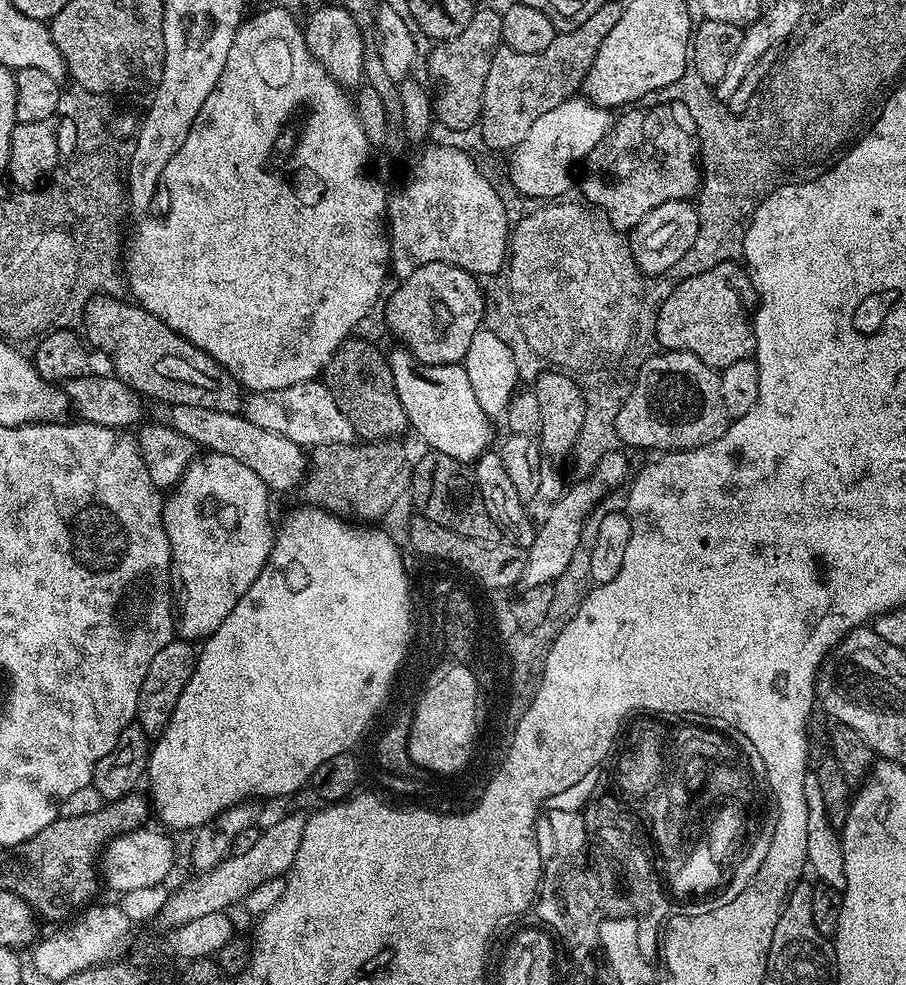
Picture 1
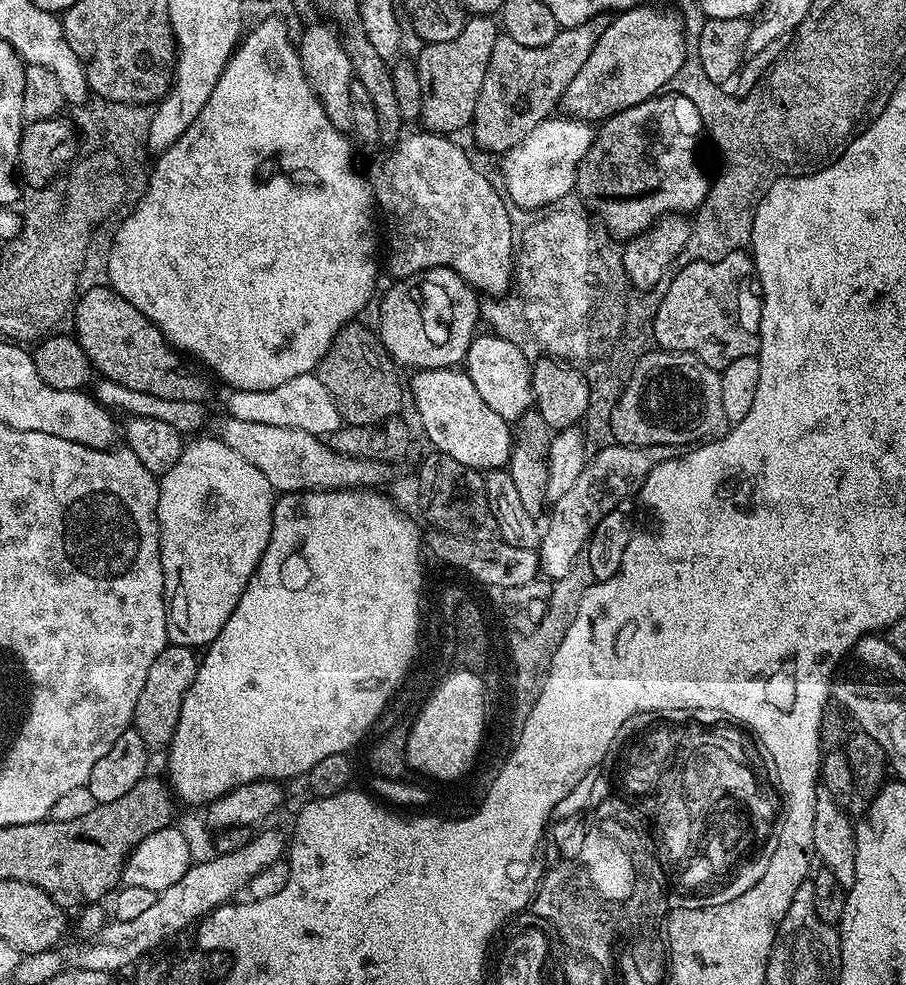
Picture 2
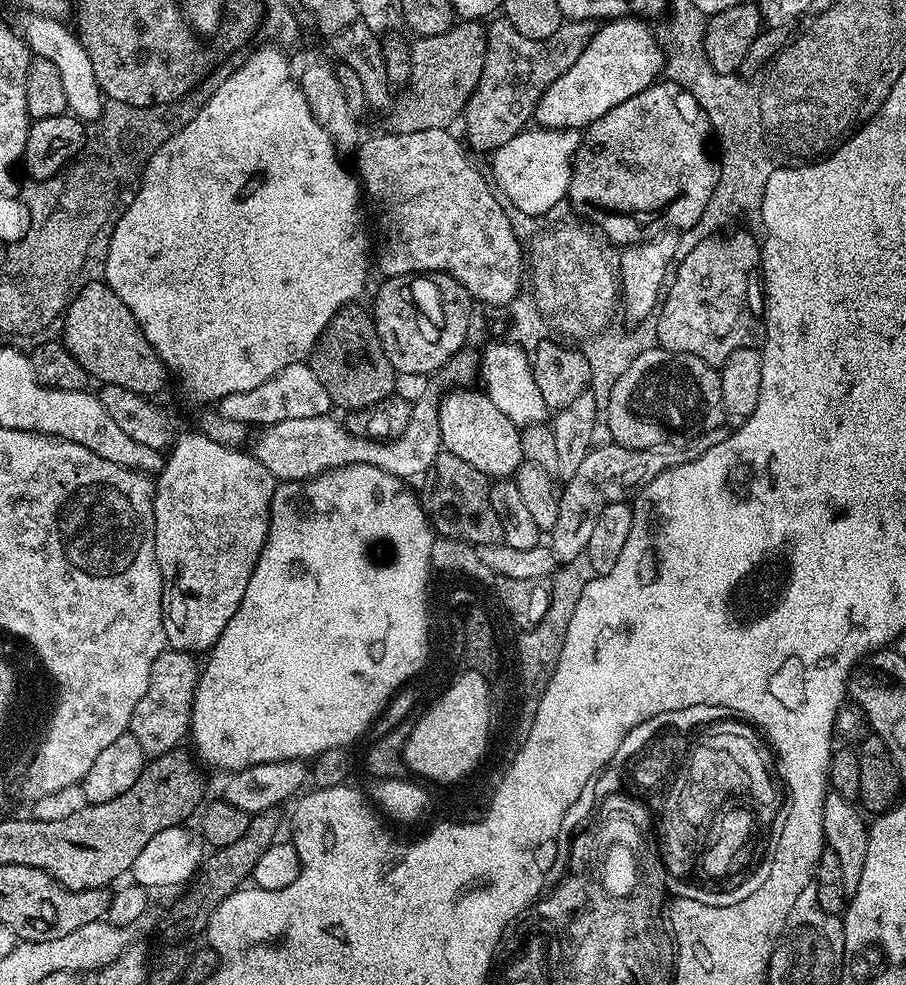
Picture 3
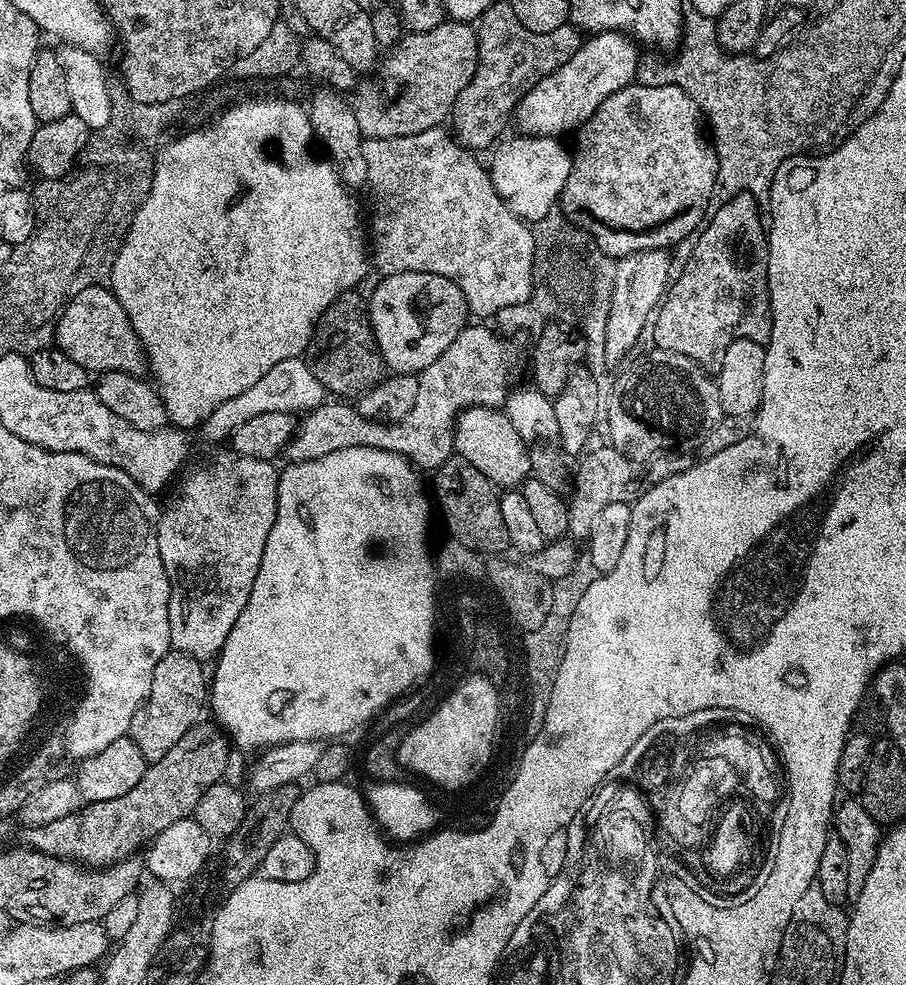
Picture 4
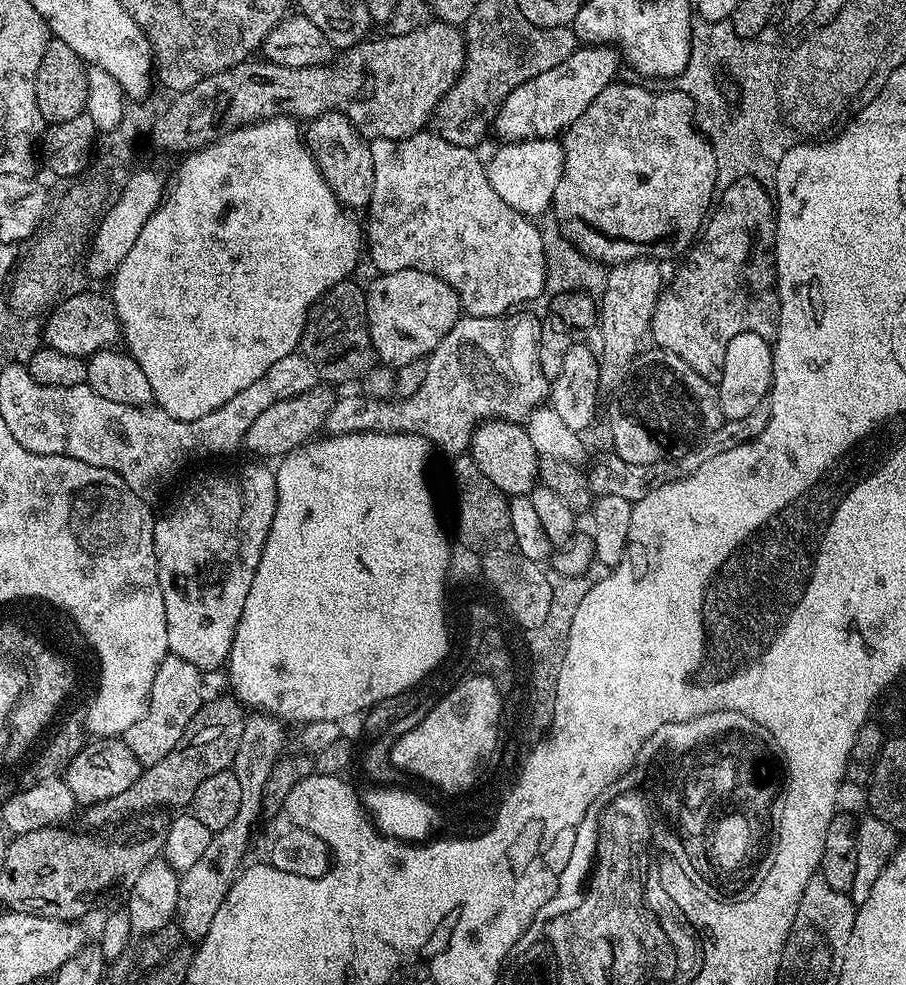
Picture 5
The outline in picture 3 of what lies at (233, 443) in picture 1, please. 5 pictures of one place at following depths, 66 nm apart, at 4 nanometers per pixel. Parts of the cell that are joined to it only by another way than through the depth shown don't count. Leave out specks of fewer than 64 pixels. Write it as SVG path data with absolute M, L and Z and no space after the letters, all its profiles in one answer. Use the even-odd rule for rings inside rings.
M436 400L420 404L407 436L399 443L388 445L367 444L356 441L348 429L338 426L331 420L312 420L311 418L290 418L286 422L267 425L256 440L254 454L277 482L289 480L312 480L315 476L334 468L345 468L356 460L383 464L400 475L411 475L423 471L431 464L436 452L437 433L440 430L440 413Z

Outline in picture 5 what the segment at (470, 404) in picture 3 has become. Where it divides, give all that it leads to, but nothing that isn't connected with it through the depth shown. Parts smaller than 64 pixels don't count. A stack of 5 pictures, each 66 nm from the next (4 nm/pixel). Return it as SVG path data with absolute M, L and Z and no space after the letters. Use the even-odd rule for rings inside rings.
M485 420L472 434L473 460L506 497L527 496L537 487L541 457L530 442L527 427L510 420Z

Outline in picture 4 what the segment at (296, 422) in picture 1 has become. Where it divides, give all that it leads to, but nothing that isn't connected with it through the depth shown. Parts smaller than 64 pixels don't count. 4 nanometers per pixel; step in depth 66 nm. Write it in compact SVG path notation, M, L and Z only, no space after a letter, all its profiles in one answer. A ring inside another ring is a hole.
M297 358L278 362L278 366L266 370L266 374L262 374L262 378L254 382L254 386L230 398L230 402L222 402L222 406L218 406L218 410L214 410L214 414L210 414L210 418L203 421L202 432L212 440L224 442L229 439L234 430L237 430L238 426L249 421L250 418L257 417L258 414L274 411L306 414L310 410L310 405L316 403L319 397L319 384L316 384L316 380L310 375L307 359Z

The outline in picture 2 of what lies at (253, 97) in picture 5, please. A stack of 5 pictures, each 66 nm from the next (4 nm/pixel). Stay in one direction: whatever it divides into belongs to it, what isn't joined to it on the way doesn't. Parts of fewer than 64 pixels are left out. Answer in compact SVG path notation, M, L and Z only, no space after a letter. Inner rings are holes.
M472 14L465 19L462 34L450 38L450 42L434 42L421 47L420 57L416 56L414 61L422 88L420 120L427 131L456 134L452 132L460 132L463 128L465 131L471 125L497 35L498 24L491 15Z

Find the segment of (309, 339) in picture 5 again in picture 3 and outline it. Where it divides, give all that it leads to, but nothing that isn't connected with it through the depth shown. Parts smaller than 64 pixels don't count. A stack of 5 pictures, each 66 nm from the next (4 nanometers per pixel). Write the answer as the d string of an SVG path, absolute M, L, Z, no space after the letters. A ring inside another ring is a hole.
M353 302L334 316L324 327L320 340L312 350L315 356L315 369L320 380L328 385L336 400L346 405L362 405L378 400L384 393L398 387L398 373L396 367L386 358L386 350L378 338L376 321L372 319L371 311L367 307L359 308L359 303Z

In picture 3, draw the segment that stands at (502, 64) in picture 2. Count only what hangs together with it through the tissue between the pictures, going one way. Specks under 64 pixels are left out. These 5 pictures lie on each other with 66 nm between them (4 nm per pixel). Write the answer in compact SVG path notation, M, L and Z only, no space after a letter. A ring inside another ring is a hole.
M496 19L487 25L486 66L482 66L482 78L478 78L478 86L462 113L462 125L468 135L466 144L473 153L496 152L498 146L506 146L514 134L525 131L533 123L536 104L544 91L578 62L598 27L594 20L568 20L550 38L535 40L518 34L508 20Z

